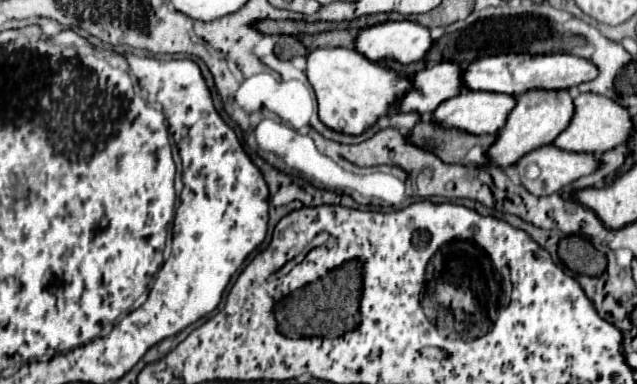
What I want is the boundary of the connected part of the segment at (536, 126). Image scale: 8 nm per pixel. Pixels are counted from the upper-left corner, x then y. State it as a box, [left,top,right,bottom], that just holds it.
[486,89,574,167]

